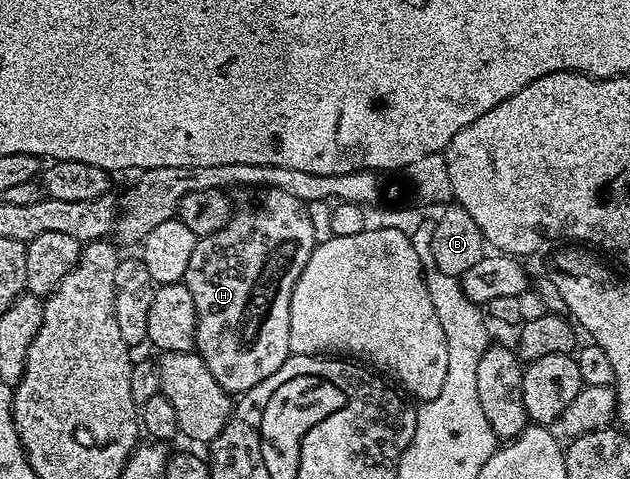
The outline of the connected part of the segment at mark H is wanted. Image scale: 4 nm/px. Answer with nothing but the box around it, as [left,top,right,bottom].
[184,188,316,393]

